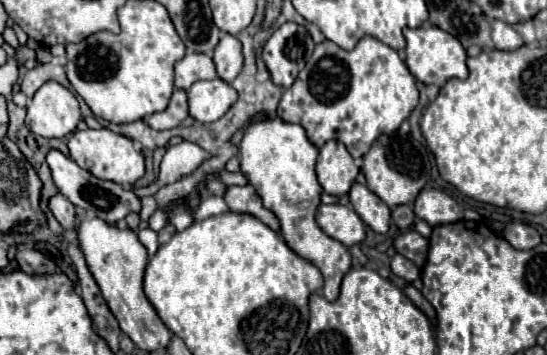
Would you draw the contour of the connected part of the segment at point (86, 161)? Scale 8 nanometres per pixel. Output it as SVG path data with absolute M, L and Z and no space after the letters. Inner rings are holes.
M108 128L100 130L76 130L68 140L70 158L90 174L100 180L112 180L116 184L134 184L144 176L144 156L136 150L134 142L122 134L116 134Z

